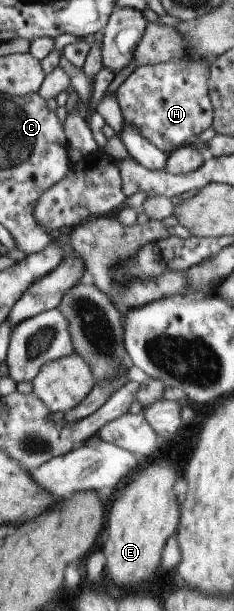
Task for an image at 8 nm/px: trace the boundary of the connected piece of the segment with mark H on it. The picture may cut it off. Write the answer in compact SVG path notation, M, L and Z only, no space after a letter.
M199 60L136 65L116 90L120 114L146 140L168 155L172 149L191 144L195 135L211 125L207 76L207 66Z

